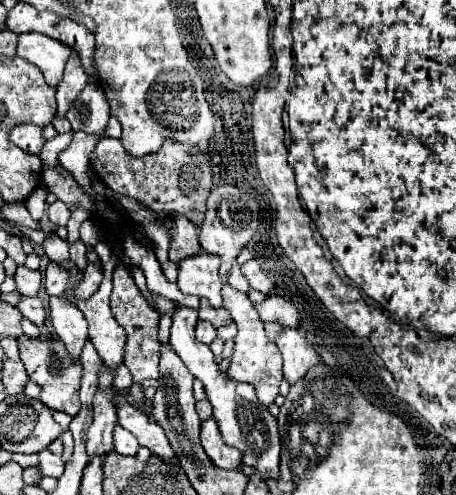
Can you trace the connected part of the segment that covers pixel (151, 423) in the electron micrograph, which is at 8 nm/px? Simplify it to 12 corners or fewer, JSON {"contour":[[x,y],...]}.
{"contour":[[117,396],[119,424],[165,462],[179,464],[163,428]]}

